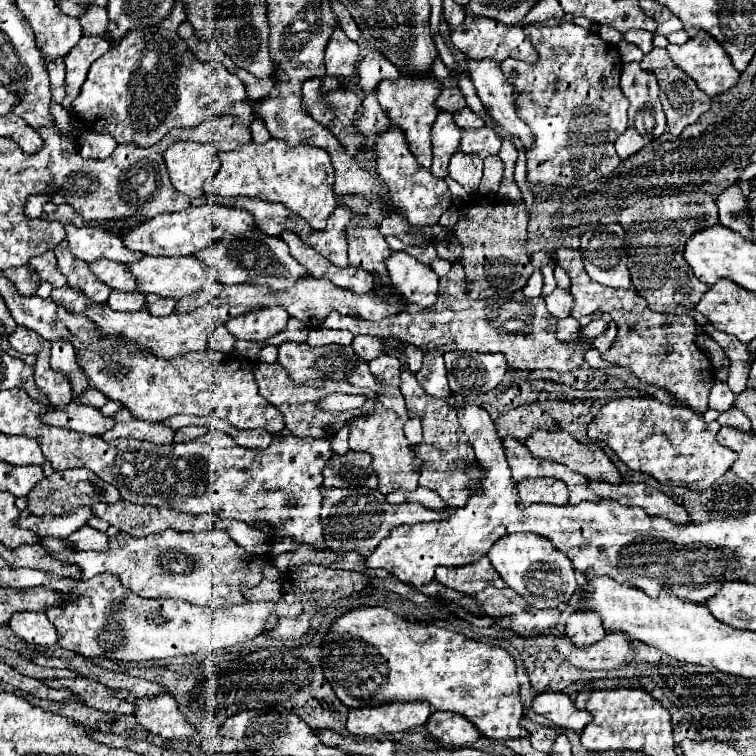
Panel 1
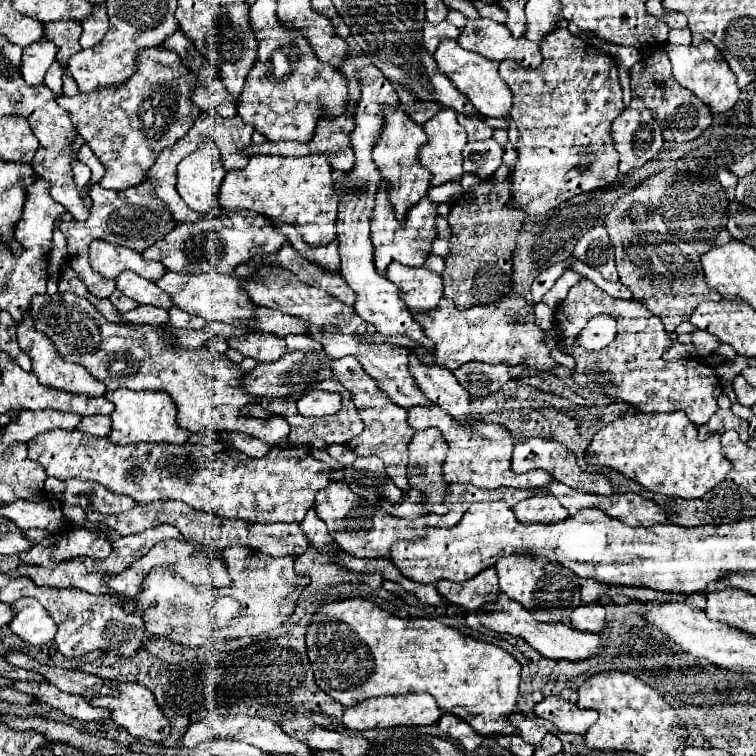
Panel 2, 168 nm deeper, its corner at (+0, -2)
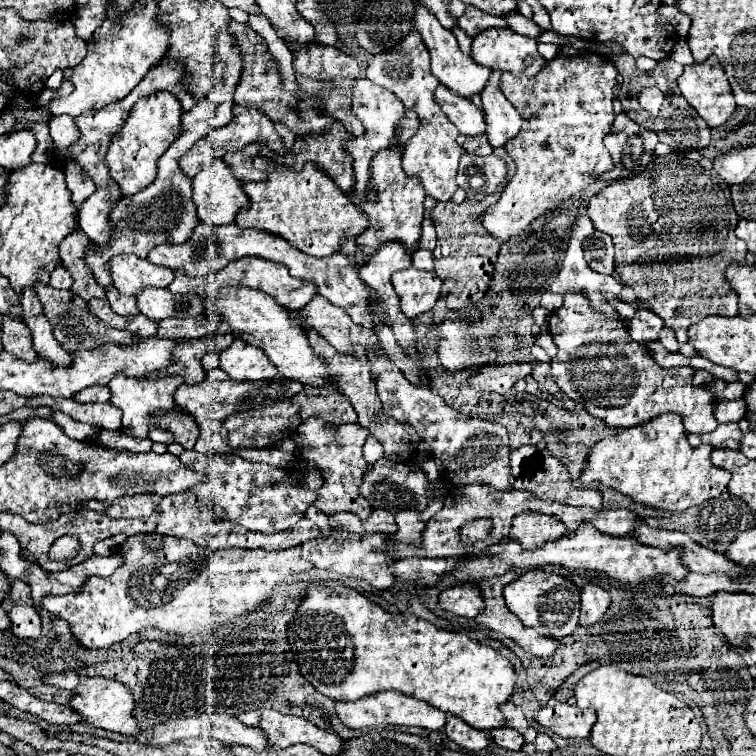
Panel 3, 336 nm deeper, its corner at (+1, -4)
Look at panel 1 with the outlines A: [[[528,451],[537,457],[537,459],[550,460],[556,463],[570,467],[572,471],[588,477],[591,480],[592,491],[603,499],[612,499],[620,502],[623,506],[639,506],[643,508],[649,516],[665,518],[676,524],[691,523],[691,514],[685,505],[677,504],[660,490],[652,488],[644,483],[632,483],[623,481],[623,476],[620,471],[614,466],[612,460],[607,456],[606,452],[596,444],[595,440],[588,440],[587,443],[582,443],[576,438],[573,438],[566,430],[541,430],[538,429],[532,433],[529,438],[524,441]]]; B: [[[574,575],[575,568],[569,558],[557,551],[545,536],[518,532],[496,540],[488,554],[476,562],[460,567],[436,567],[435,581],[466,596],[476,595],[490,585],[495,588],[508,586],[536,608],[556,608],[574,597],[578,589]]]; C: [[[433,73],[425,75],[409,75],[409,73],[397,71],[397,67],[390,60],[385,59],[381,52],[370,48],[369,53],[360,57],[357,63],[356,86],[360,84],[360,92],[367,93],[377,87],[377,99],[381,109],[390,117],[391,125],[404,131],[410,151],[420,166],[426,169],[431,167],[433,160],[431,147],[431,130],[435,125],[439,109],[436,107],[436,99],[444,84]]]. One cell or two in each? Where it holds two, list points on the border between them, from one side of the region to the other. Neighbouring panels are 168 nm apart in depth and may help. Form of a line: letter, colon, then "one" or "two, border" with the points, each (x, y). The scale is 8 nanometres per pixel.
A: two, border (591, 481), (601, 480), (612, 484), (623, 483)
B: two, border (487, 555), (491, 566), (506, 585)
C: two, border (400, 74), (395, 78), (382, 79), (377, 84), (377, 87)

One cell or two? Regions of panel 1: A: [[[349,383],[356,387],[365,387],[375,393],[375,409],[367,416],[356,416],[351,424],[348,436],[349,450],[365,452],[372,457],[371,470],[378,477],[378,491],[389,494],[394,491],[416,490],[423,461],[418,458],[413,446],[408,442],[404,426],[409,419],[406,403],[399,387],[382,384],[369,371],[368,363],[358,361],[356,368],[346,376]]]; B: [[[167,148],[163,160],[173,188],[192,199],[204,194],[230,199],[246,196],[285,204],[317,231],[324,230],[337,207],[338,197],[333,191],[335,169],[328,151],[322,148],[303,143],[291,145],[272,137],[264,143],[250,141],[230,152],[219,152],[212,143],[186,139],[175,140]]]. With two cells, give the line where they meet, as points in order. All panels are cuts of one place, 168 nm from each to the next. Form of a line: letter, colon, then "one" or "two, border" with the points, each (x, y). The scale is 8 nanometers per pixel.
A: one
B: two, border (219, 152), (219, 167), (202, 187), (205, 193)

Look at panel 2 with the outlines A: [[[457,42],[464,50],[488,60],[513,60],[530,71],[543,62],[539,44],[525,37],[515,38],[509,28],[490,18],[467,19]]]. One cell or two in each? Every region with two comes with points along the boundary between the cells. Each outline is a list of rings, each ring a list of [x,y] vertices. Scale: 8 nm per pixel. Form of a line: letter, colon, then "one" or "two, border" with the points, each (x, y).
A: one

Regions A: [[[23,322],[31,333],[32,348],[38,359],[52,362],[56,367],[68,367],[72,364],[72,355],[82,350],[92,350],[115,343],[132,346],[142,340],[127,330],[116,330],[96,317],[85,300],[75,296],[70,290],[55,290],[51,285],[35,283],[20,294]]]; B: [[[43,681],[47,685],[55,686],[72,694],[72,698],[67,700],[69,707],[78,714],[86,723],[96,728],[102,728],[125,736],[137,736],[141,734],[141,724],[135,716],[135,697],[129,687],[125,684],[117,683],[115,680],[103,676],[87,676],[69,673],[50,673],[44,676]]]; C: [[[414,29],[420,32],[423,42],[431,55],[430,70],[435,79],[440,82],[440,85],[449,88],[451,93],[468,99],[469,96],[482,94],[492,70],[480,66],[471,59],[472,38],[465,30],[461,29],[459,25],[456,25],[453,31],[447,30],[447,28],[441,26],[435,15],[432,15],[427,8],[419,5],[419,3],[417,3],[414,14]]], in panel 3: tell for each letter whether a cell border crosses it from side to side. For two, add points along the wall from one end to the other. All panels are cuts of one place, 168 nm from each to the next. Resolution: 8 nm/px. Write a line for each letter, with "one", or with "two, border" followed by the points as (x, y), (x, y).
A: two, border (33, 288), (32, 290), (42, 306), (42, 313), (51, 326), (53, 337), (72, 354)
B: one
C: two, border (452, 31), (459, 47), (464, 52), (469, 53)

